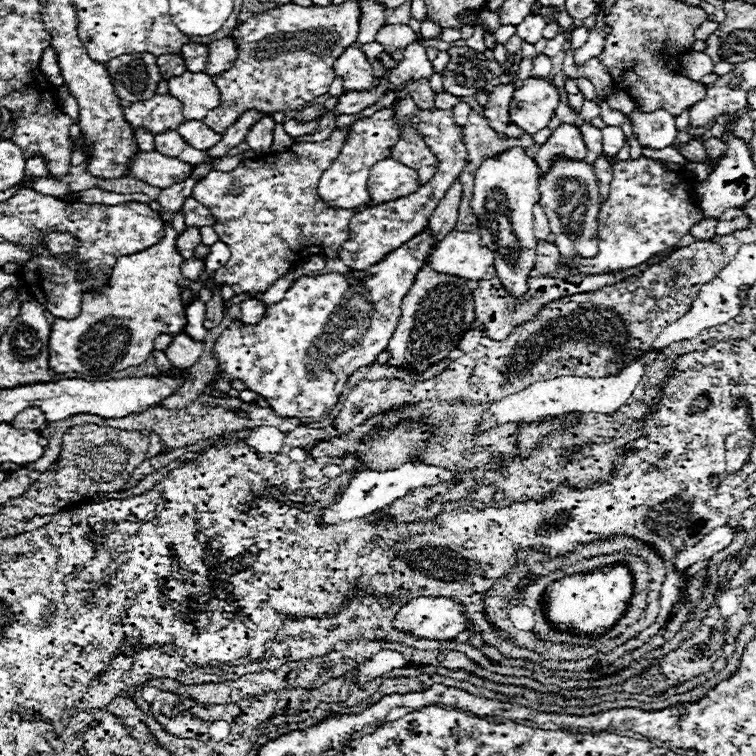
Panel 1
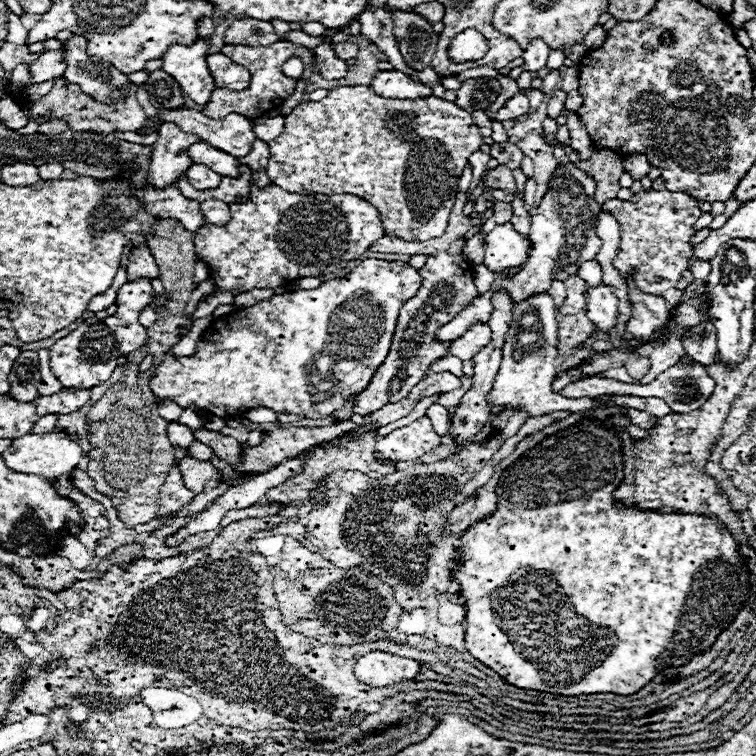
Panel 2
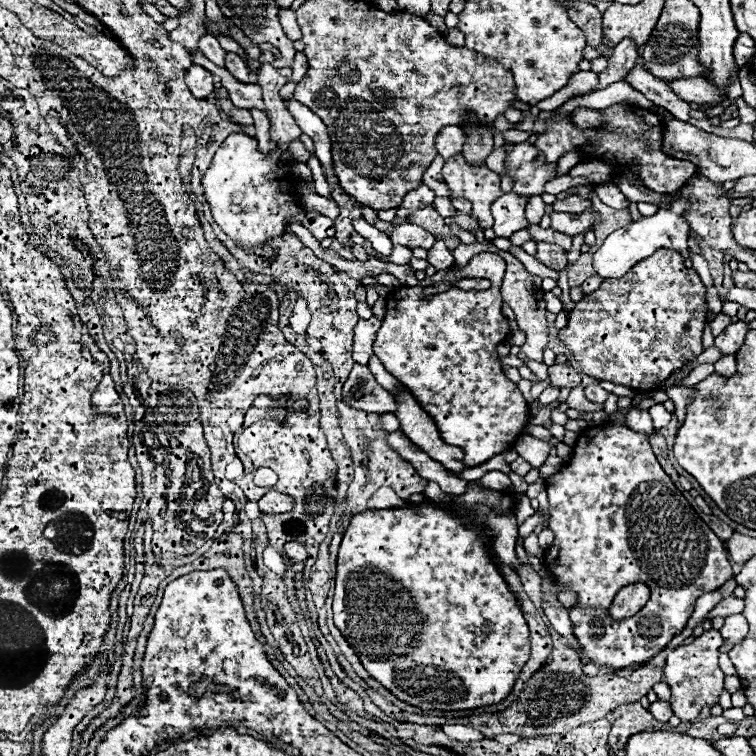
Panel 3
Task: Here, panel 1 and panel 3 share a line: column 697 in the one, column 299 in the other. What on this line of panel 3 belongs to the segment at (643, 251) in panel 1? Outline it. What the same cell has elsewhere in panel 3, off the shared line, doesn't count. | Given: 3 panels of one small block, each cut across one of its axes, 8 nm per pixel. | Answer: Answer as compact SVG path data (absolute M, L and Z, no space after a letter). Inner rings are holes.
M234 132L216 150L210 168L202 176L204 196L210 204L214 222L244 250L264 246L264 242L284 234L290 222L304 220L306 210L296 202L296 198L292 198L294 186L284 186L290 180L290 172L286 168L278 170L280 156L280 146L262 154L256 138Z

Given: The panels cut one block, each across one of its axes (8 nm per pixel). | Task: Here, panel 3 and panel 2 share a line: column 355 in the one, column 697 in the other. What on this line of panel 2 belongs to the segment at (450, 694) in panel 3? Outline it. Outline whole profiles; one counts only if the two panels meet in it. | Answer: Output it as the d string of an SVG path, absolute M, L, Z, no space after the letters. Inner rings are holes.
M584 420L580 424L576 424L574 428L568 428L568 430L562 430L550 438L546 438L542 444L538 444L536 448L532 448L530 452L526 452L516 464L512 464L508 470L504 470L500 482L498 482L498 510L484 522L478 522L474 526L470 526L466 530L466 534L460 538L462 540L462 554L460 554L460 562L462 564L462 570L460 572L454 572L454 578L460 582L460 592L465 599L466 612L466 632L465 632L465 644L466 650L478 658L482 664L486 664L488 668L496 670L504 680L508 680L510 684L518 686L518 688L528 688L528 690L540 690L540 692L556 692L556 694L564 694L564 696L576 696L576 694L596 694L596 692L614 692L614 694L632 694L636 690L640 690L644 684L648 684L656 672L664 666L680 666L684 662L688 662L698 650L706 650L710 648L710 644L716 640L718 632L732 620L734 612L738 610L738 606L744 602L746 598L746 592L748 592L748 586L746 586L746 566L744 566L744 560L738 552L738 544L732 540L730 532L726 528L720 528L720 524L714 520L714 518L708 518L708 516L696 516L696 514L662 514L662 512L652 512L652 510L640 510L640 508L632 508L632 506L614 506L616 500L612 498L616 486L622 482L624 478L624 466L622 466L622 452L620 452L620 442L618 438L614 436L614 430L612 428L606 428L606 426L598 426L596 422L592 420Z

